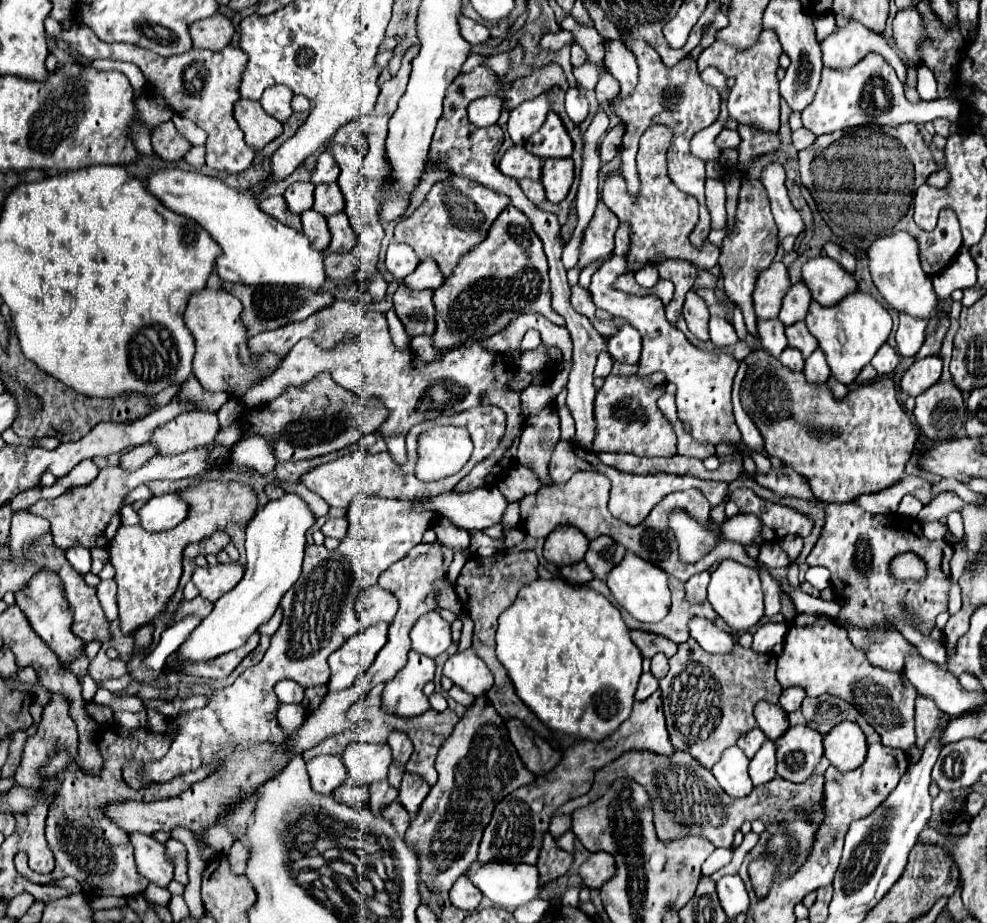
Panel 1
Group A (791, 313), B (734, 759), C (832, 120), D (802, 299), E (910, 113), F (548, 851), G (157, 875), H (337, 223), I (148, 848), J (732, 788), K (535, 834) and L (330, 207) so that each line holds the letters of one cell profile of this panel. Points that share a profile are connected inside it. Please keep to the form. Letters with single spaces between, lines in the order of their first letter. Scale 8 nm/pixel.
A D
B J
C E
F
G I
H
K
L

